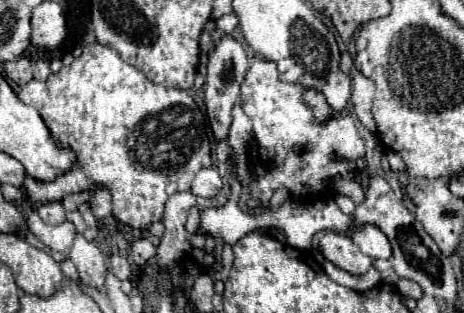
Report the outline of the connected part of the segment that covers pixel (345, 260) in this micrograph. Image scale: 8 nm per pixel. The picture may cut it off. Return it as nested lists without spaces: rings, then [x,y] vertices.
[[[324,232],[318,240],[318,248],[326,260],[350,274],[364,274],[372,268],[372,258],[362,254],[358,246],[344,234]]]

